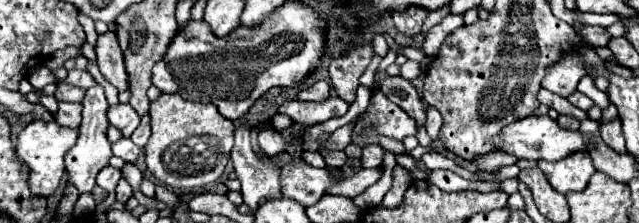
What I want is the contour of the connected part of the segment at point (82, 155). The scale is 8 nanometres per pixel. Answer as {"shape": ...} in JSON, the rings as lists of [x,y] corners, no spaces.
{"shape":[[[94,84],[90,90],[86,90],[86,98],[84,98],[82,106],[84,106],[84,110],[82,110],[80,136],[78,136],[76,146],[70,150],[70,154],[66,154],[66,172],[68,172],[68,180],[78,188],[78,192],[92,192],[92,188],[96,184],[96,174],[108,164],[108,160],[112,156],[108,138],[106,138],[108,102],[104,96],[104,88],[100,84]]]}

